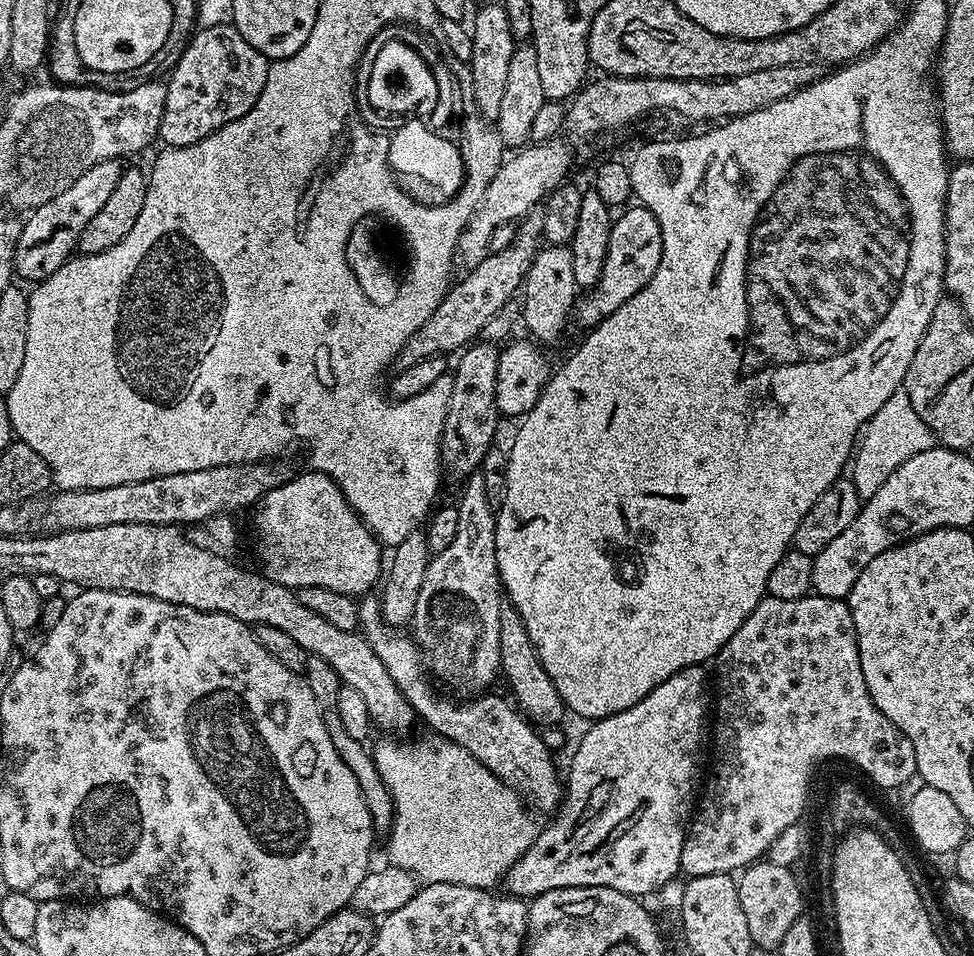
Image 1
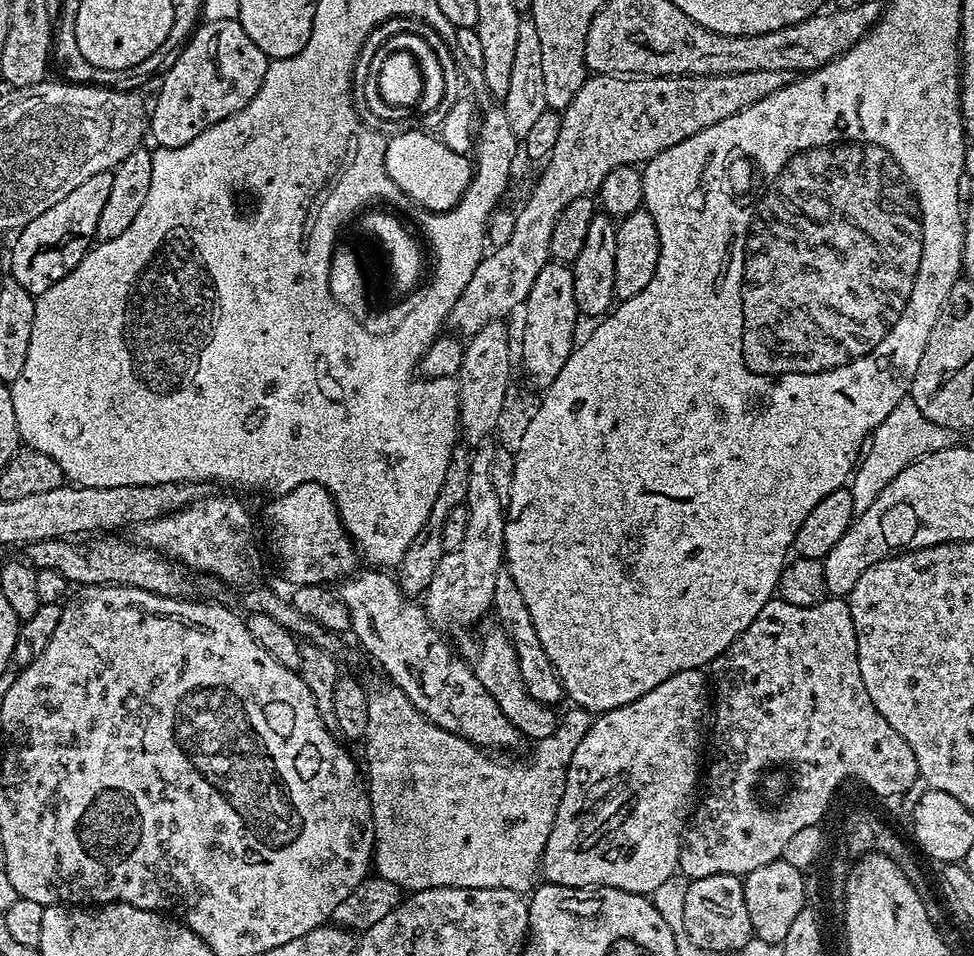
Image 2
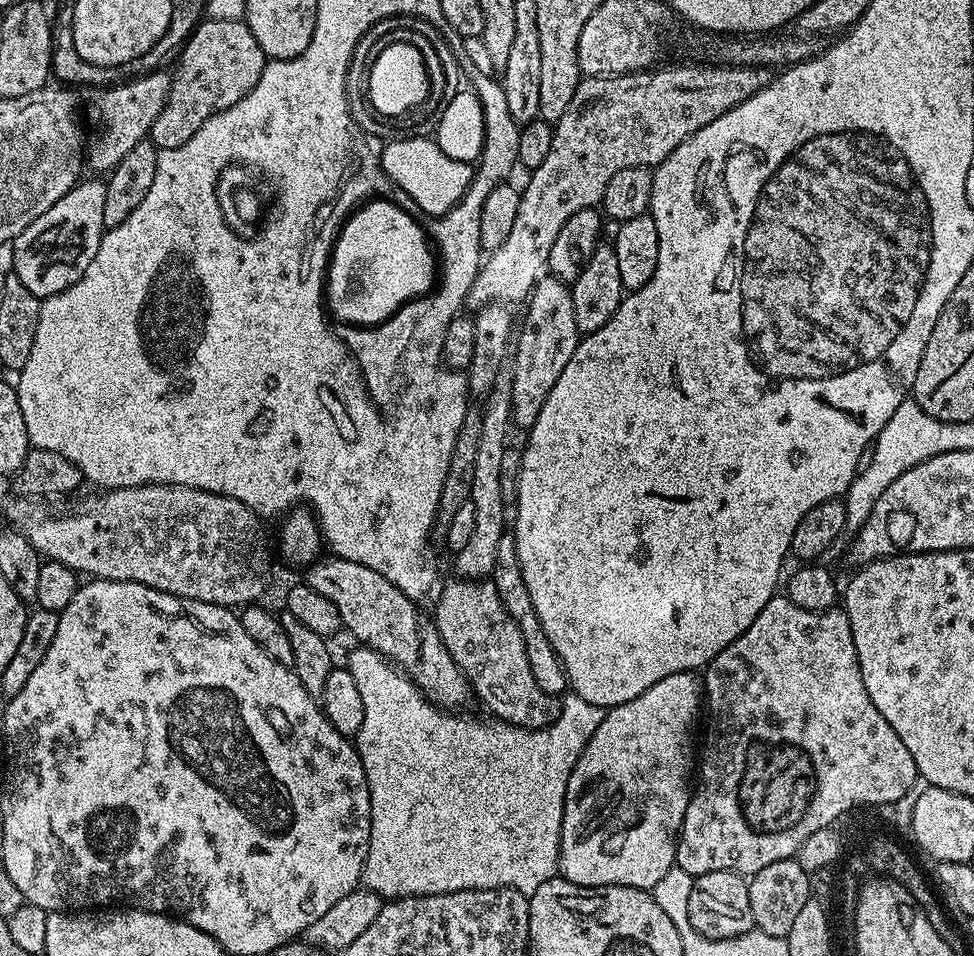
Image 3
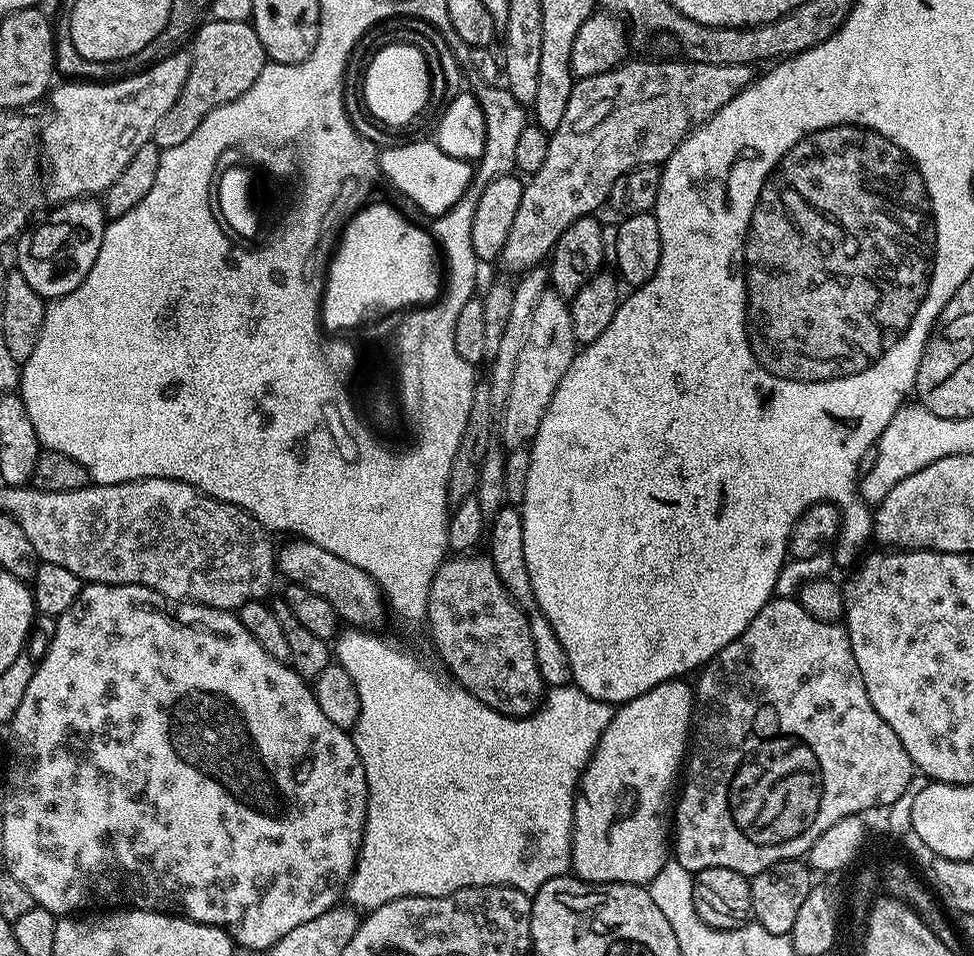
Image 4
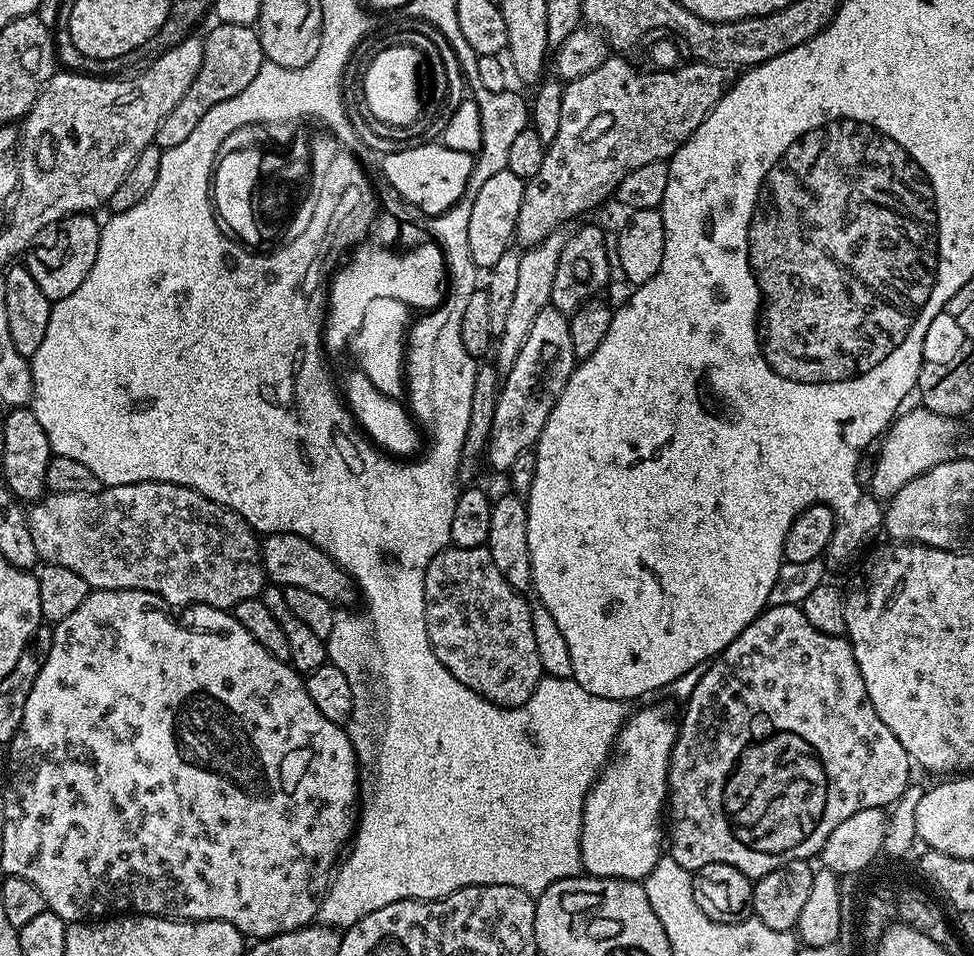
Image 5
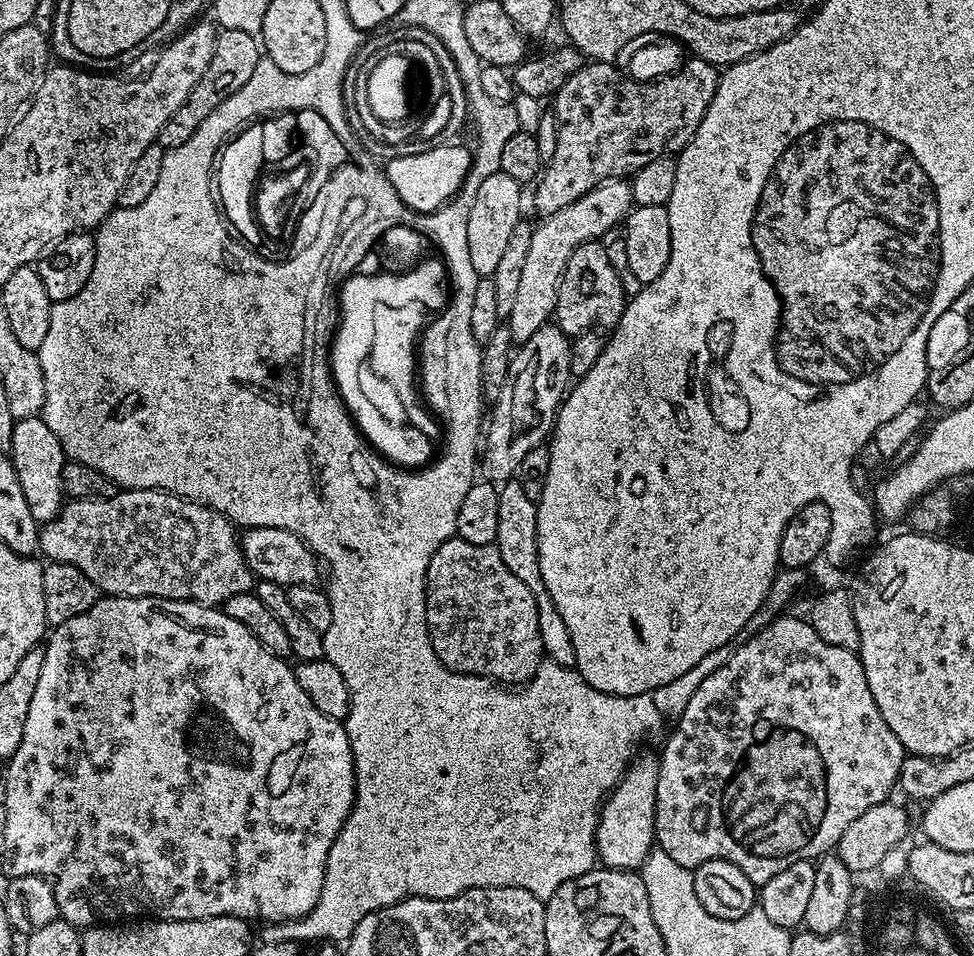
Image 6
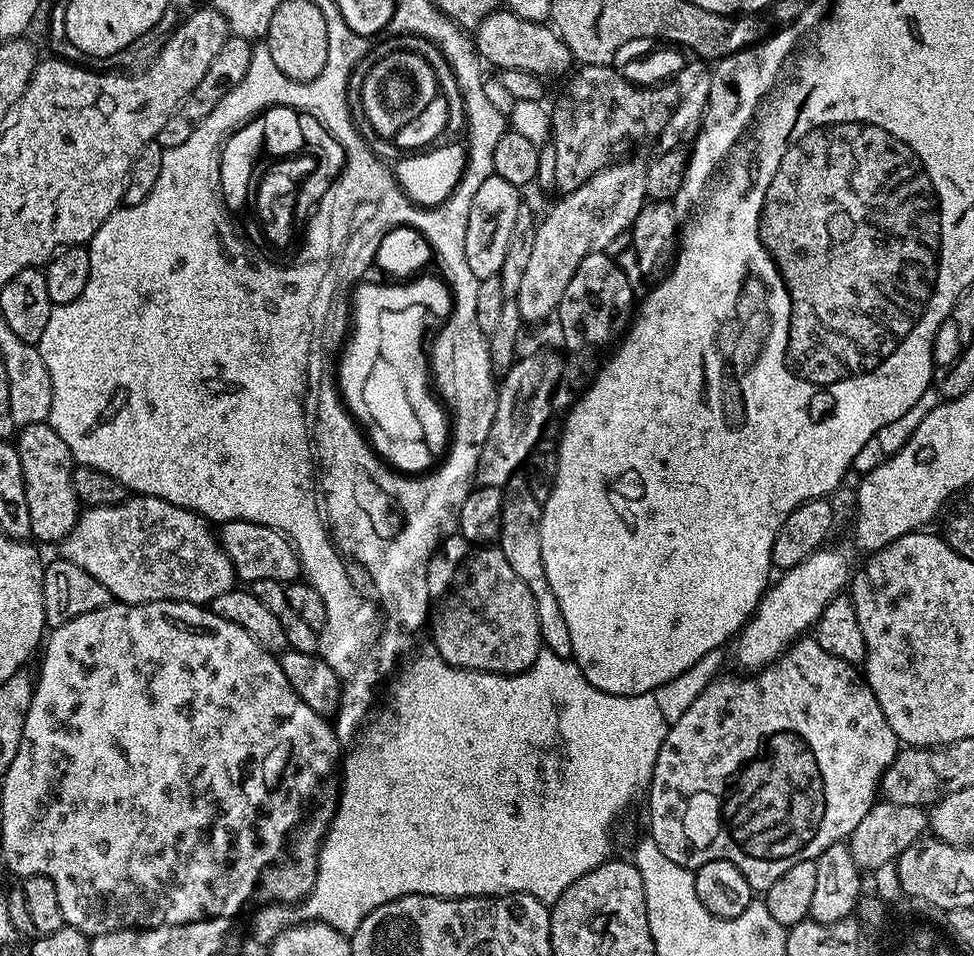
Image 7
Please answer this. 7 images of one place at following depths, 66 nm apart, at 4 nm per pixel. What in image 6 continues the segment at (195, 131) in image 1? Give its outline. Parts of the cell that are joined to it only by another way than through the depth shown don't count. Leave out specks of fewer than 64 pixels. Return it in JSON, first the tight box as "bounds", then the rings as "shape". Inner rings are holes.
{"bounds":[158,29,262,150],"shape":[[[223,29],[216,37],[214,58],[210,58],[210,66],[206,66],[206,74],[202,74],[202,78],[198,78],[198,86],[194,86],[194,90],[190,90],[186,102],[182,102],[182,106],[178,106],[178,110],[174,110],[174,114],[170,114],[166,126],[162,126],[158,143],[167,150],[190,142],[190,138],[195,137],[194,130],[198,130],[198,126],[202,126],[202,122],[206,122],[206,118],[210,118],[213,110],[221,102],[226,102],[226,98],[230,98],[230,94],[235,94],[236,91],[242,90],[242,86],[246,86],[250,74],[254,74],[254,66],[258,66],[261,59],[262,44],[255,35],[247,33],[245,30]]]}

